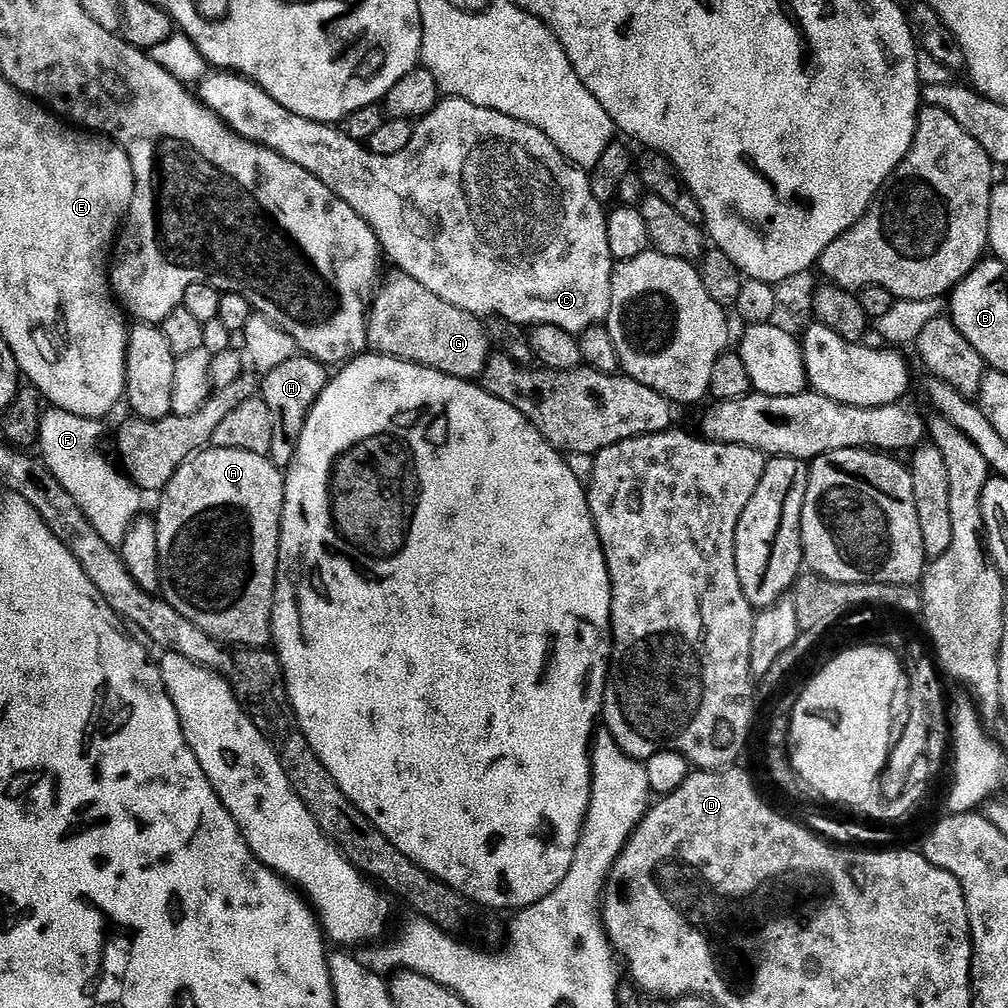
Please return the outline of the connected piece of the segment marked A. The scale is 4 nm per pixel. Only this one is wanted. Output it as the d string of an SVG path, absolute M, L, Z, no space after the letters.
M207 447L196 453L184 463L170 478L159 497L160 509L154 512L156 529L158 530L158 558L160 559L160 592L162 599L182 618L190 618L198 630L206 630L215 640L224 646L236 644L240 648L268 648L272 644L272 603L276 597L276 567L280 553L280 523L282 514L286 511L286 476L281 469L276 468L271 459L258 454L250 454L250 450L226 450L225 448Z

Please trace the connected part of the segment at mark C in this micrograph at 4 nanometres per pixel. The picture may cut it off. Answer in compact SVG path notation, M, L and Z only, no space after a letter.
M209 74L205 76L198 85L198 96L204 107L219 116L237 136L252 144L259 144L274 150L282 158L286 158L290 162L302 166L302 170L314 174L314 178L321 180L334 195L342 198L342 202L346 202L346 206L350 206L350 210L358 213L372 227L372 232L381 246L383 255L387 259L389 256L400 267L398 269L401 273L416 279L418 283L430 290L431 294L436 294L438 298L444 299L450 305L469 311L470 314L479 318L501 316L521 326L549 324L573 334L582 333L593 324L607 321L614 261L610 254L610 238L606 238L608 217L605 205L600 204L598 198L594 198L589 173L585 169L571 164L557 150L554 142L550 142L550 138L546 138L546 134L542 134L542 130L538 130L526 122L518 122L501 112L474 106L474 102L444 98L437 103L434 110L430 110L415 121L414 138L410 138L410 146L406 146L406 150L401 150L399 154L379 156L371 152L361 141L350 139L339 127L314 122L310 118L302 118L298 114L286 110L286 106L274 102L274 98L270 98L270 94L266 94L257 84L253 84L251 80L239 74Z

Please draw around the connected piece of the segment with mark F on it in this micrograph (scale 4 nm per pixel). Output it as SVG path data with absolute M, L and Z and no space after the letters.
M57 408L47 409L40 424L38 449L40 448L42 452L40 456L44 466L49 468L51 473L58 478L59 484L63 486L63 489L78 502L79 508L84 512L84 516L98 530L99 534L106 539L106 542L116 548L124 540L126 530L129 529L129 526L141 511L140 499L142 499L142 494L136 485L123 473L118 470L117 473L104 460L96 460L92 448L102 434L102 428L99 424L101 423L94 418L78 416L72 412L62 411Z

